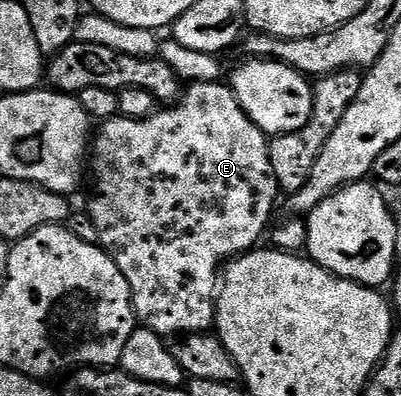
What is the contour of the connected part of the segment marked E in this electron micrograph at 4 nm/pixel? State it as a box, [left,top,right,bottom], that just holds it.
[88,82,280,337]

